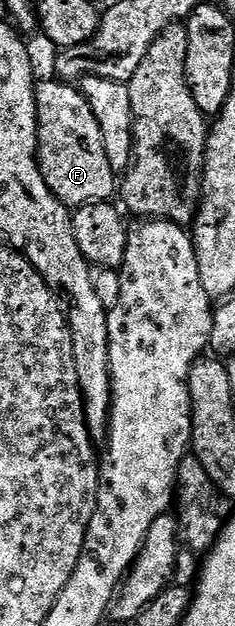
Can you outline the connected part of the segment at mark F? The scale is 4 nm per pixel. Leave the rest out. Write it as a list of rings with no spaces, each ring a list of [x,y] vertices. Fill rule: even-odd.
[[[41,80],[36,87],[42,179],[46,179],[46,187],[50,187],[63,205],[79,207],[96,201],[111,202],[118,193],[118,175],[110,167],[106,143],[102,143],[102,127],[98,127],[98,119],[94,119],[90,103],[75,84],[51,80]]]

